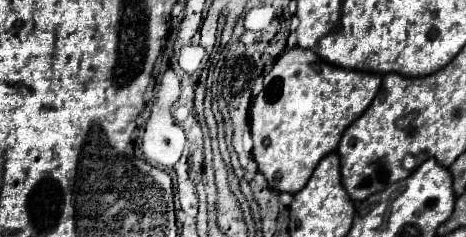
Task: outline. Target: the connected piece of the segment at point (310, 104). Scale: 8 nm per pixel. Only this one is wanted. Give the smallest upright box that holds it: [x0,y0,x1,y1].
[250,48,382,194]

